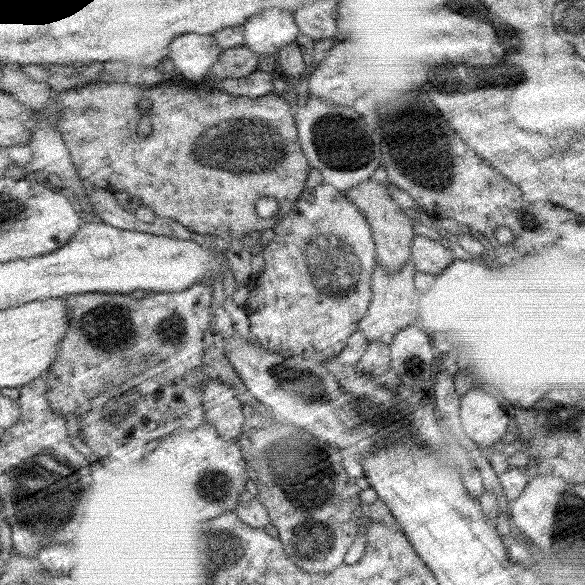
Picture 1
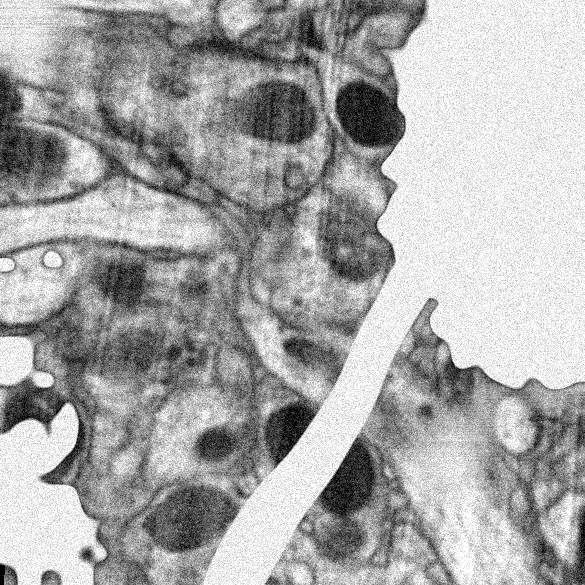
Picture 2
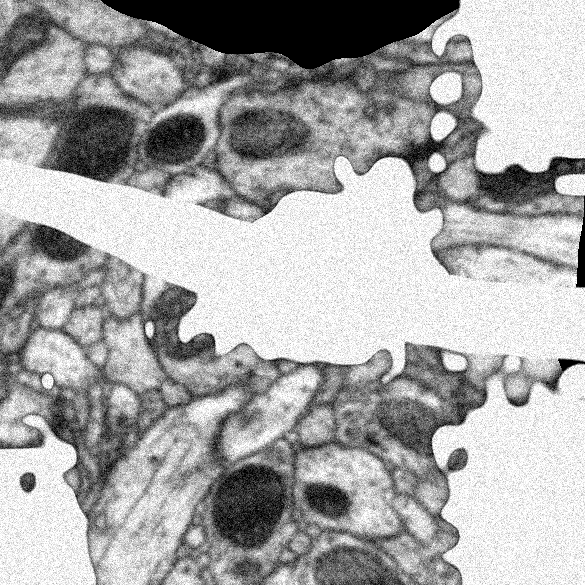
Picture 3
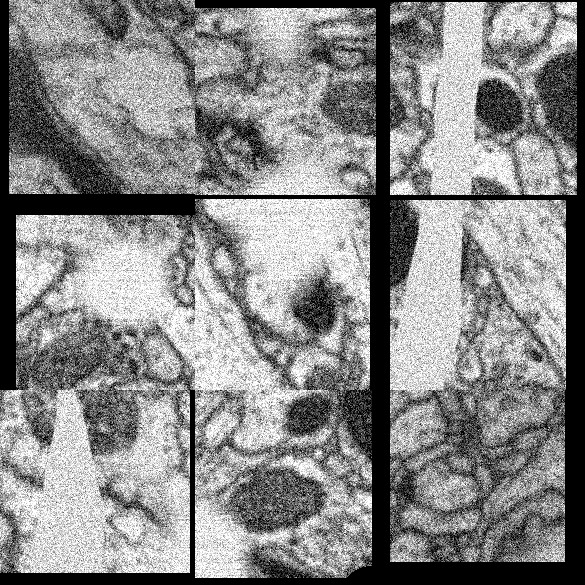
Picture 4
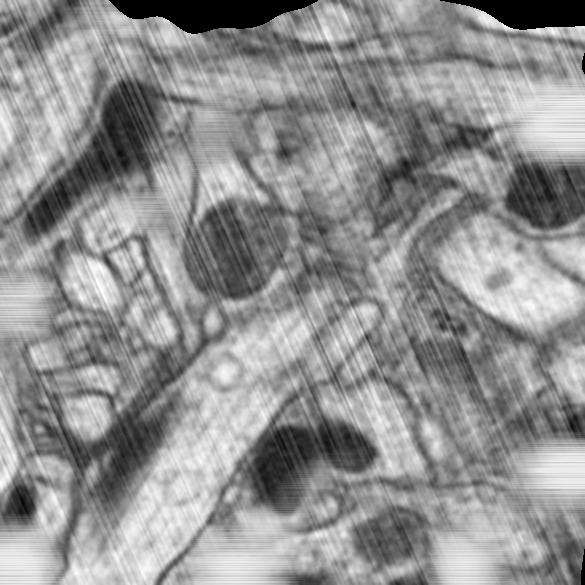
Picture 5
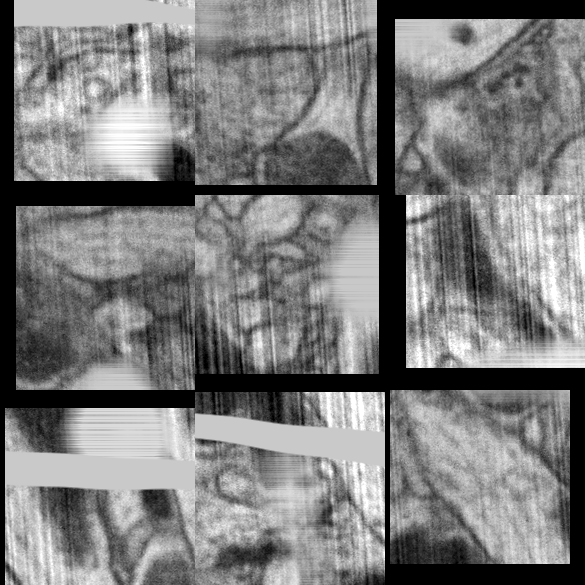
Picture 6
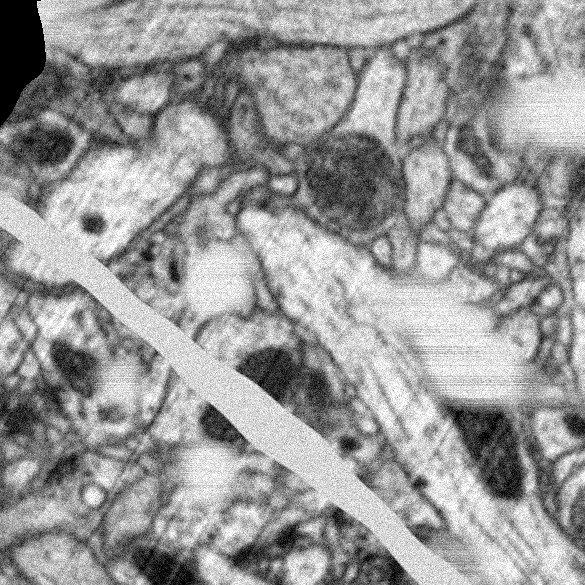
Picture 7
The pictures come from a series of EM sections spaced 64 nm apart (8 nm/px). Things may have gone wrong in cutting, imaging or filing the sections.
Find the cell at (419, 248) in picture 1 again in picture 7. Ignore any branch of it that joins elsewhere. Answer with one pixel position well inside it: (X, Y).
(462, 208)

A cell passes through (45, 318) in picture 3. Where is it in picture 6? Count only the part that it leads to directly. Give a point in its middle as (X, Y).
(472, 338)

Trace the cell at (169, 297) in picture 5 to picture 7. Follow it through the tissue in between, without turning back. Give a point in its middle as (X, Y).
(428, 176)

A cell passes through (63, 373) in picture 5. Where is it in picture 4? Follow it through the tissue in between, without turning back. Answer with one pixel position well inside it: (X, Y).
(410, 516)

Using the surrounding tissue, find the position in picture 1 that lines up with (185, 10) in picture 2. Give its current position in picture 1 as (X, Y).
(142, 53)

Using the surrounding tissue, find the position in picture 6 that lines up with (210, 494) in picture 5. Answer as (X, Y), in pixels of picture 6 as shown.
(347, 471)

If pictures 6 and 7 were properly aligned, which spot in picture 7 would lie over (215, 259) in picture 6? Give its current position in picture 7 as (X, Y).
(447, 269)

